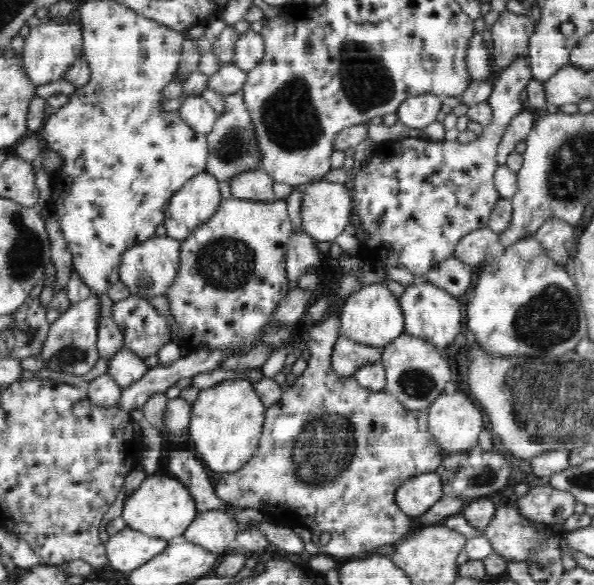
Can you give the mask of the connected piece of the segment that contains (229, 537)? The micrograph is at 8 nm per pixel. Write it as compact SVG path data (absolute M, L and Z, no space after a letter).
M209 509L198 513L185 529L184 537L211 551L228 550L240 531L240 524L221 509Z

